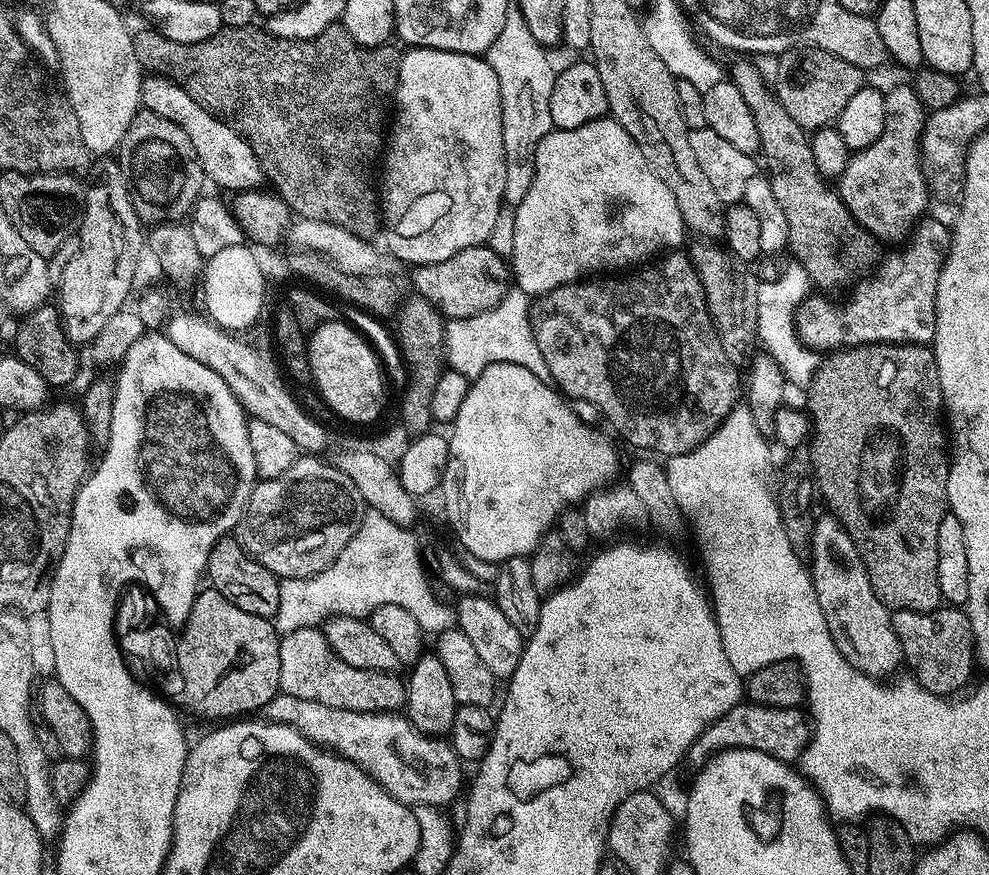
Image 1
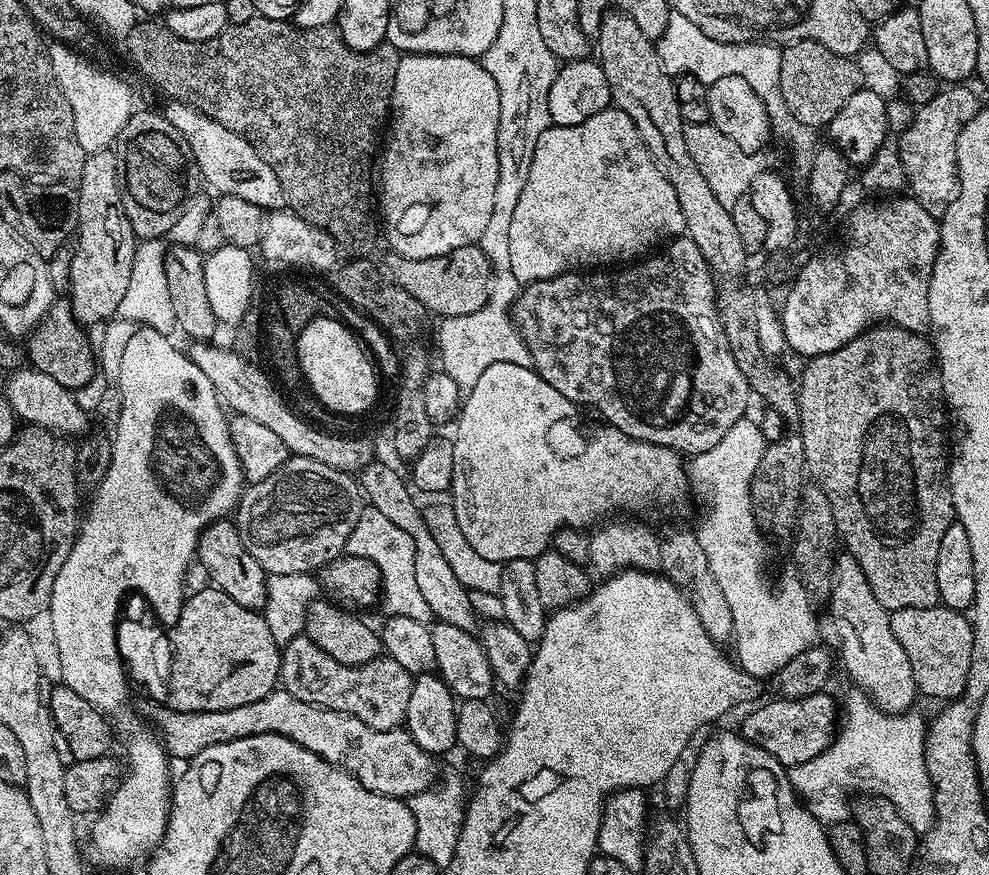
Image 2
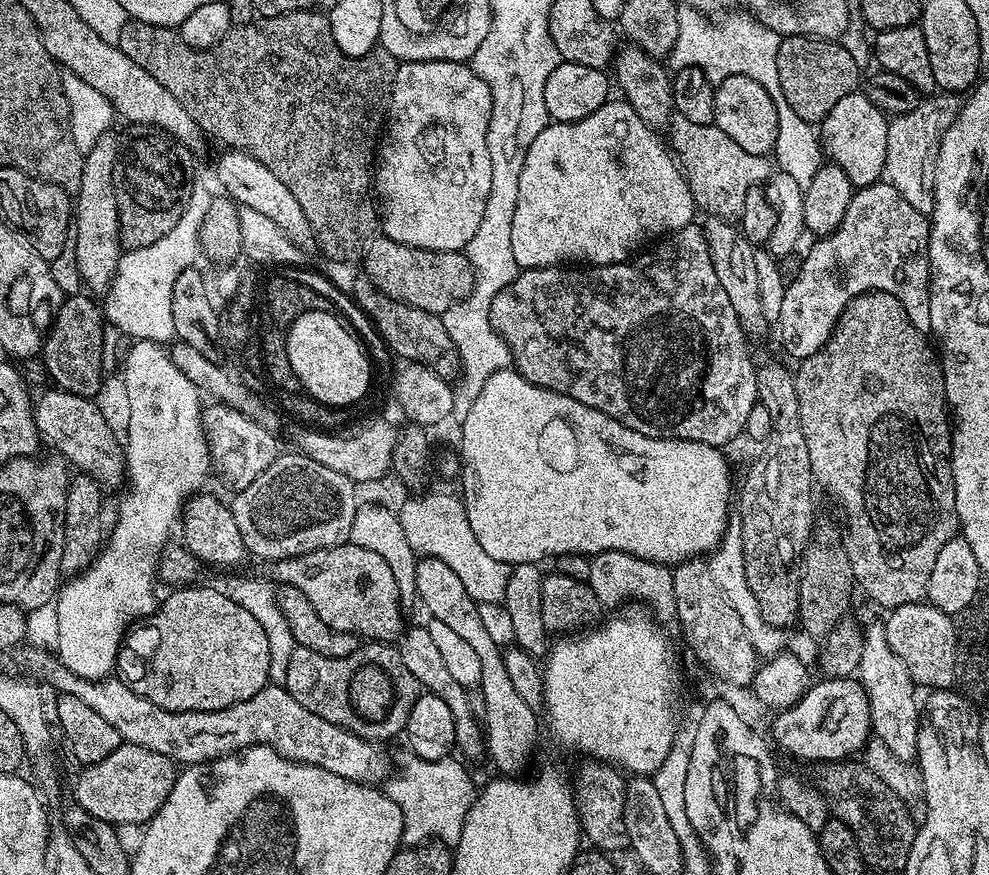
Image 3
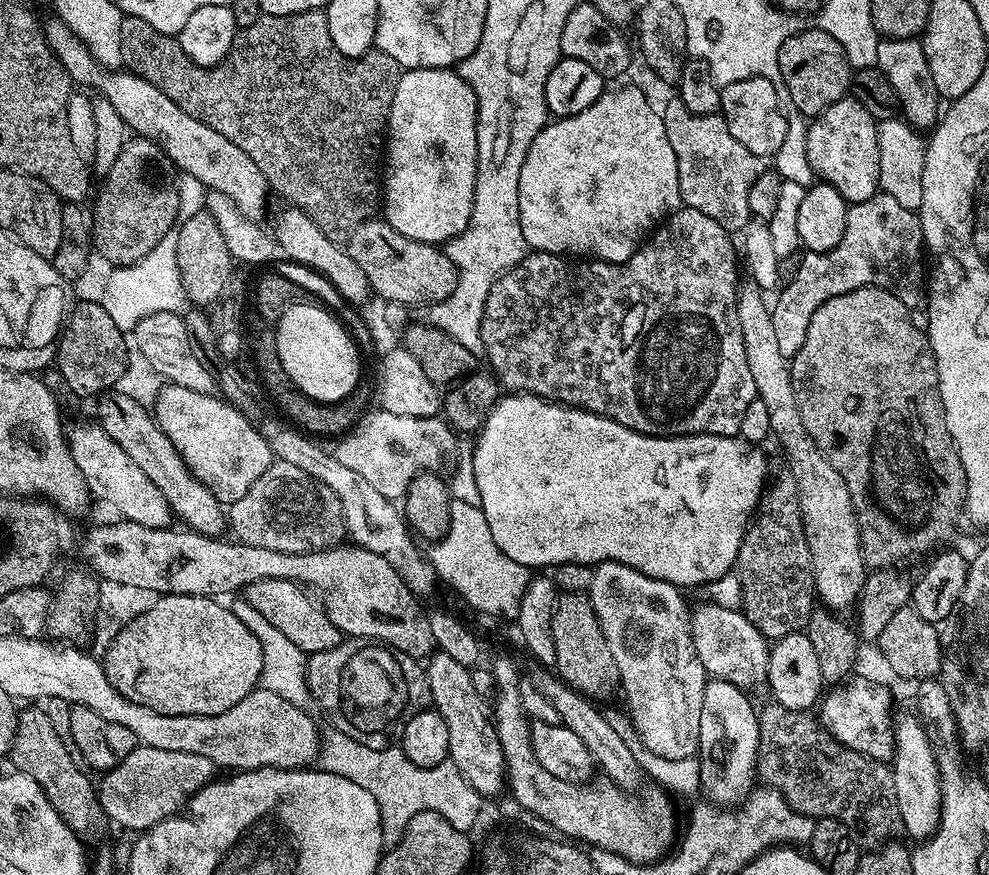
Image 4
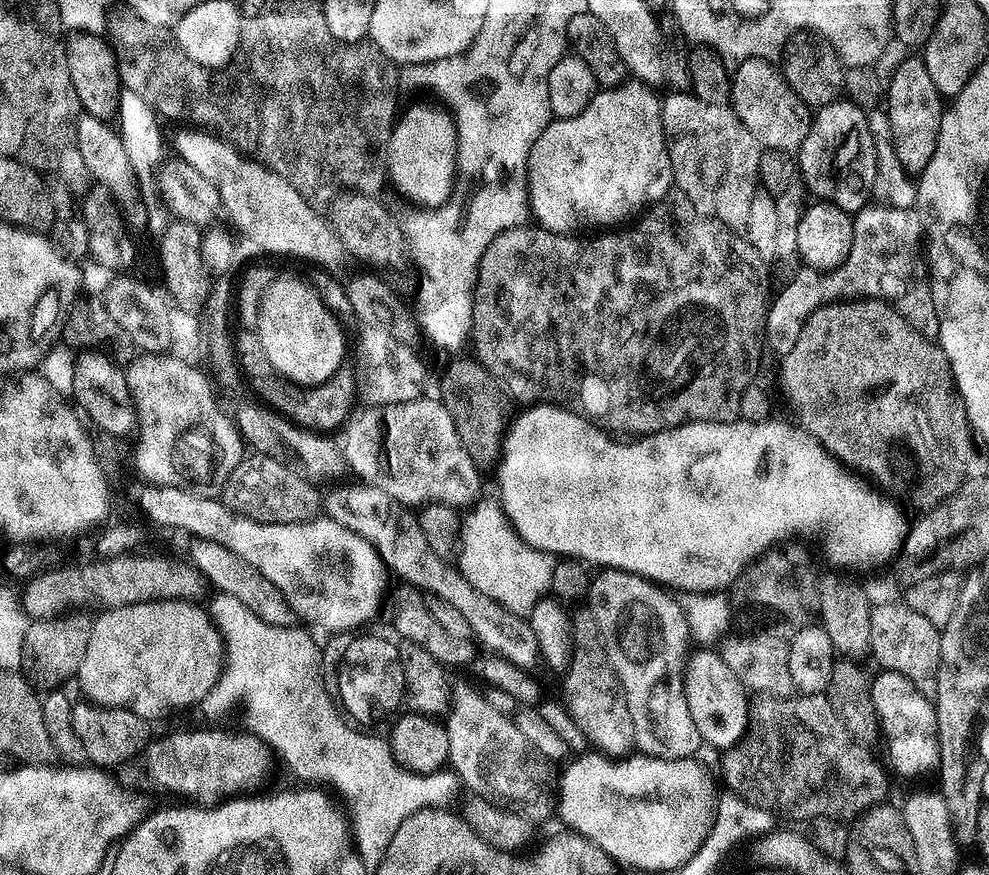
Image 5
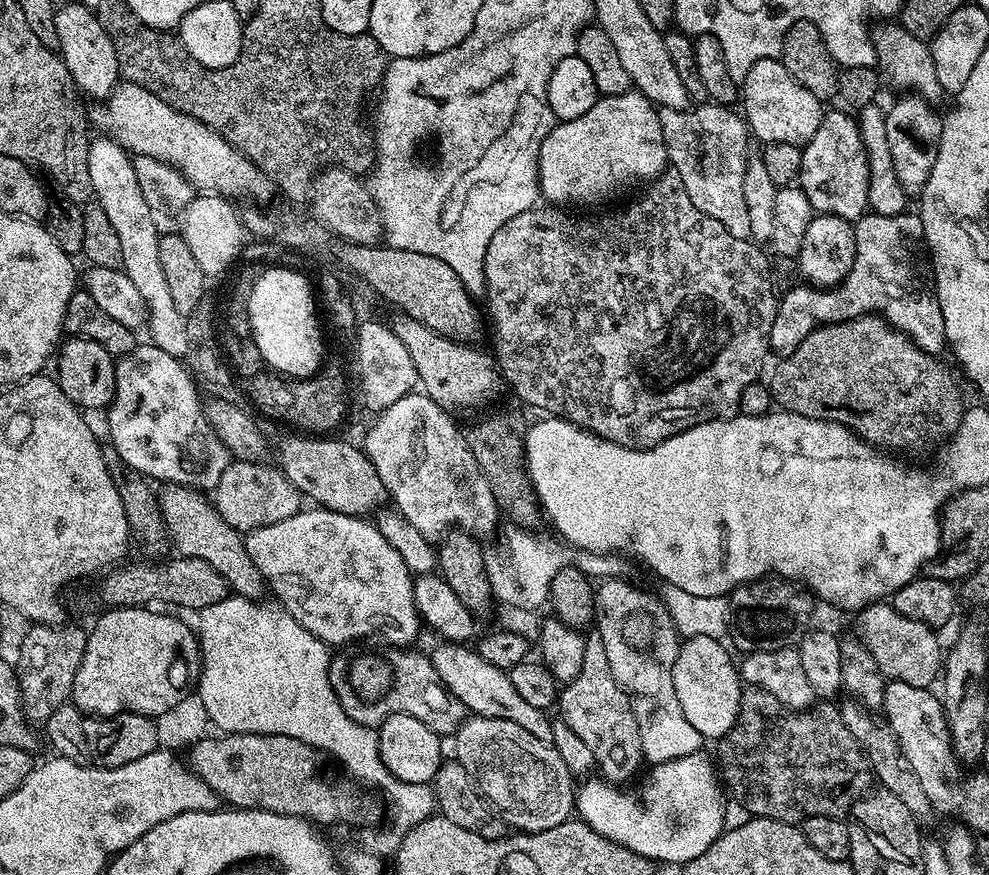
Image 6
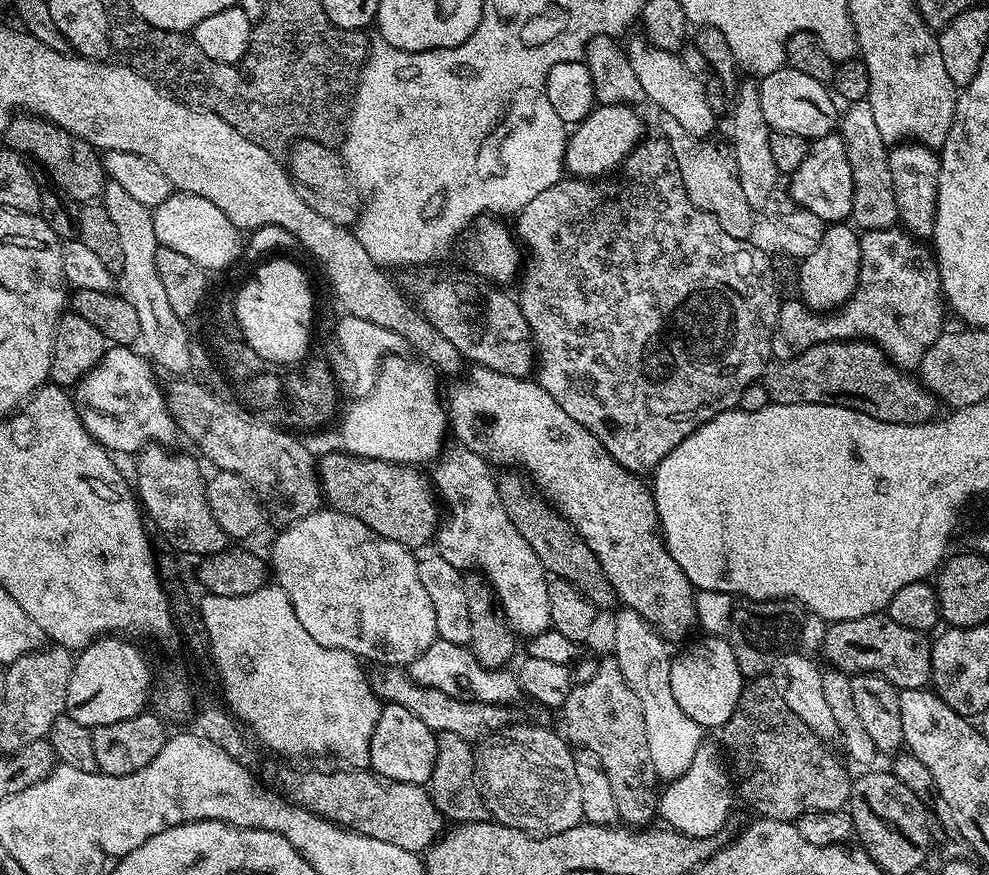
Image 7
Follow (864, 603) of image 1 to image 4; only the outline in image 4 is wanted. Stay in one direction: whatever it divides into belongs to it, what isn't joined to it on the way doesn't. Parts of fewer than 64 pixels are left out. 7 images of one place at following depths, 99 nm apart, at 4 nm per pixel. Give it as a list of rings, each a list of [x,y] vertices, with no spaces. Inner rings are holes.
[[[915,711],[895,713],[890,767],[903,831],[909,832],[916,842],[923,842],[936,833],[940,821],[940,775],[928,733]]]

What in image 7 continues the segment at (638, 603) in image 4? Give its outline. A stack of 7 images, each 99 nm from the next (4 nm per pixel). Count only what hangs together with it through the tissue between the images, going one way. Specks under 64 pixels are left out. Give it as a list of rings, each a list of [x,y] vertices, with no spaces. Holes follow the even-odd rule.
[[[621,607],[615,613],[616,625],[612,628],[612,648],[624,681],[638,694],[642,702],[642,714],[646,722],[646,746],[650,750],[650,762],[661,781],[676,780],[686,773],[702,741],[702,729],[686,714],[670,690],[670,666],[673,653],[668,652],[669,641],[655,628],[651,628],[634,610]]]

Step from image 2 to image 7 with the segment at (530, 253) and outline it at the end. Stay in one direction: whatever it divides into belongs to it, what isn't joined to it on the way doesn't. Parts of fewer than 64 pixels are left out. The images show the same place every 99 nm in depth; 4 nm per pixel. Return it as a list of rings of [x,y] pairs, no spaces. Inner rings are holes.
[[[602,104],[593,107],[591,114],[571,129],[564,146],[562,164],[576,178],[600,178],[613,173],[645,139],[644,124],[635,107],[627,104]]]

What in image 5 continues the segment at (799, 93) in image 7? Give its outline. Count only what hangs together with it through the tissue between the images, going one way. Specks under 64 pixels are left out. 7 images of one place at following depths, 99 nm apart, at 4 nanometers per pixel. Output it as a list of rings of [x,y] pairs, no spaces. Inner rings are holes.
[[[756,56],[739,61],[730,76],[732,94],[730,106],[738,114],[742,126],[758,138],[761,149],[773,148],[795,153],[812,125],[813,113],[807,104],[790,90],[784,81],[784,73],[771,60],[760,60]]]

